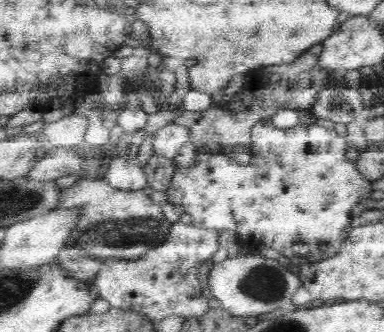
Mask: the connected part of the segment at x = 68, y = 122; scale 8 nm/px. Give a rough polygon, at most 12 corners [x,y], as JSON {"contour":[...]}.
{"contour":[[68,114],[46,124],[46,154],[57,146],[79,147],[88,114]]}

